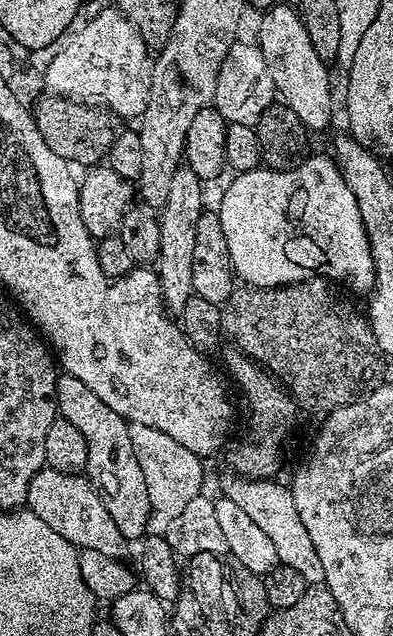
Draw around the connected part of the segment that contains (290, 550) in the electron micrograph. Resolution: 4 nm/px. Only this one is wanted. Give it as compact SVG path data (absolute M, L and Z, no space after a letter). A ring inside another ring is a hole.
M226 472L222 478L221 497L232 500L243 509L252 521L264 528L268 540L276 547L276 556L281 565L300 572L310 586L321 586L326 581L324 567L320 565L320 555L316 553L316 544L312 544L312 536L308 536L308 528L304 528L304 520L300 520L300 512L296 512L296 500L292 500L289 485L278 483L278 480L264 478L243 478L242 475Z

